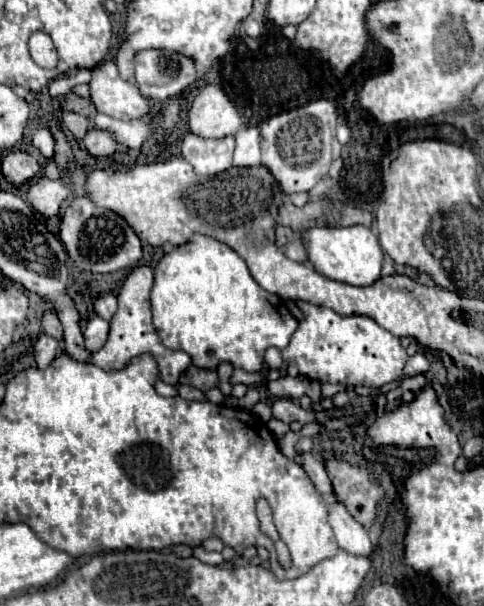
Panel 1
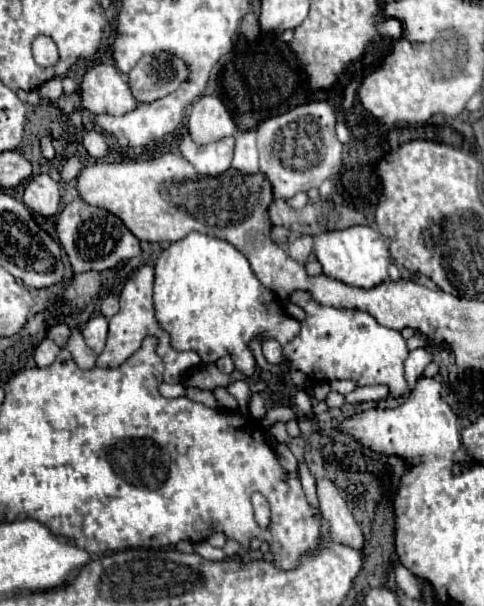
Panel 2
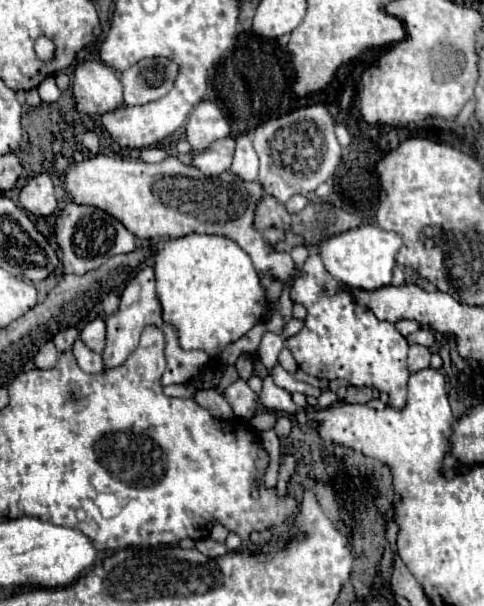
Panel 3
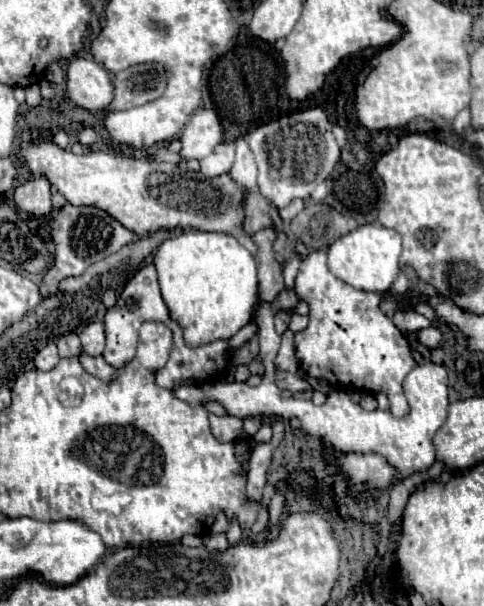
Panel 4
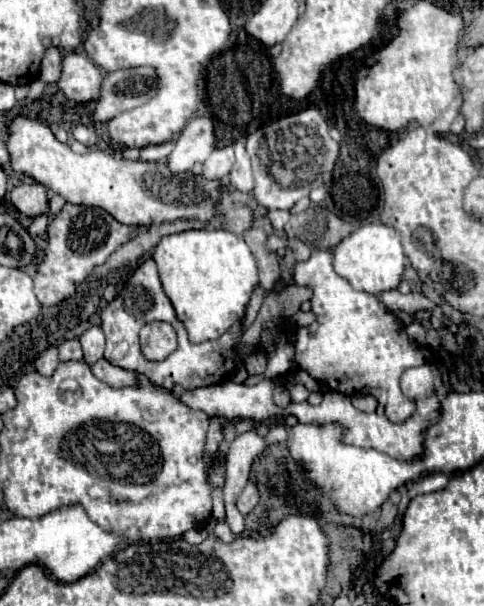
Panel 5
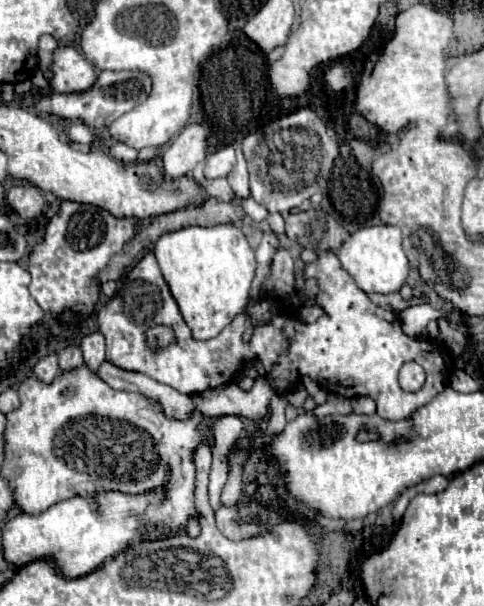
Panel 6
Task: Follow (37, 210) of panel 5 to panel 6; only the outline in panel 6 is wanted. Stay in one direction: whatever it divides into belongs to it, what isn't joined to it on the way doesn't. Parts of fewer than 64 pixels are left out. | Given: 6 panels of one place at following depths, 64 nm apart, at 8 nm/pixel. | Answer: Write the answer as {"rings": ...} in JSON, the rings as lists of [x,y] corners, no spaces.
{"rings":[[[20,184],[20,186],[12,186],[6,194],[10,206],[26,220],[34,220],[40,218],[44,214],[46,208],[46,200],[44,194],[38,186],[34,184]]]}

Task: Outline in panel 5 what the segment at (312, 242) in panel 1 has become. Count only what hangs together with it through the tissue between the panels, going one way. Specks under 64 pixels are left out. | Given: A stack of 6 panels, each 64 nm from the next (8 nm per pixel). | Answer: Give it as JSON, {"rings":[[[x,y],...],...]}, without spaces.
{"rings":[[[364,224],[346,236],[332,250],[332,266],[338,276],[350,282],[354,290],[364,290],[370,294],[382,294],[386,290],[398,288],[404,272],[404,252],[400,244],[400,232],[384,224]]]}

